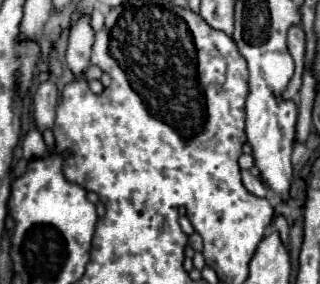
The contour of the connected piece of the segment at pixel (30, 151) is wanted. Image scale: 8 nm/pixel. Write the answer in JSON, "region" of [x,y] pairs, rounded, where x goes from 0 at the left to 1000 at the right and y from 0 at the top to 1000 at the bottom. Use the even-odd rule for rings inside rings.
{"region":[[[106,447],[100,461],[81,468],[81,489],[69,504],[69,525],[75,525],[75,553],[81,560],[106,560],[106,553],[131,553],[150,539],[138,496],[131,496],[131,468]]]}

